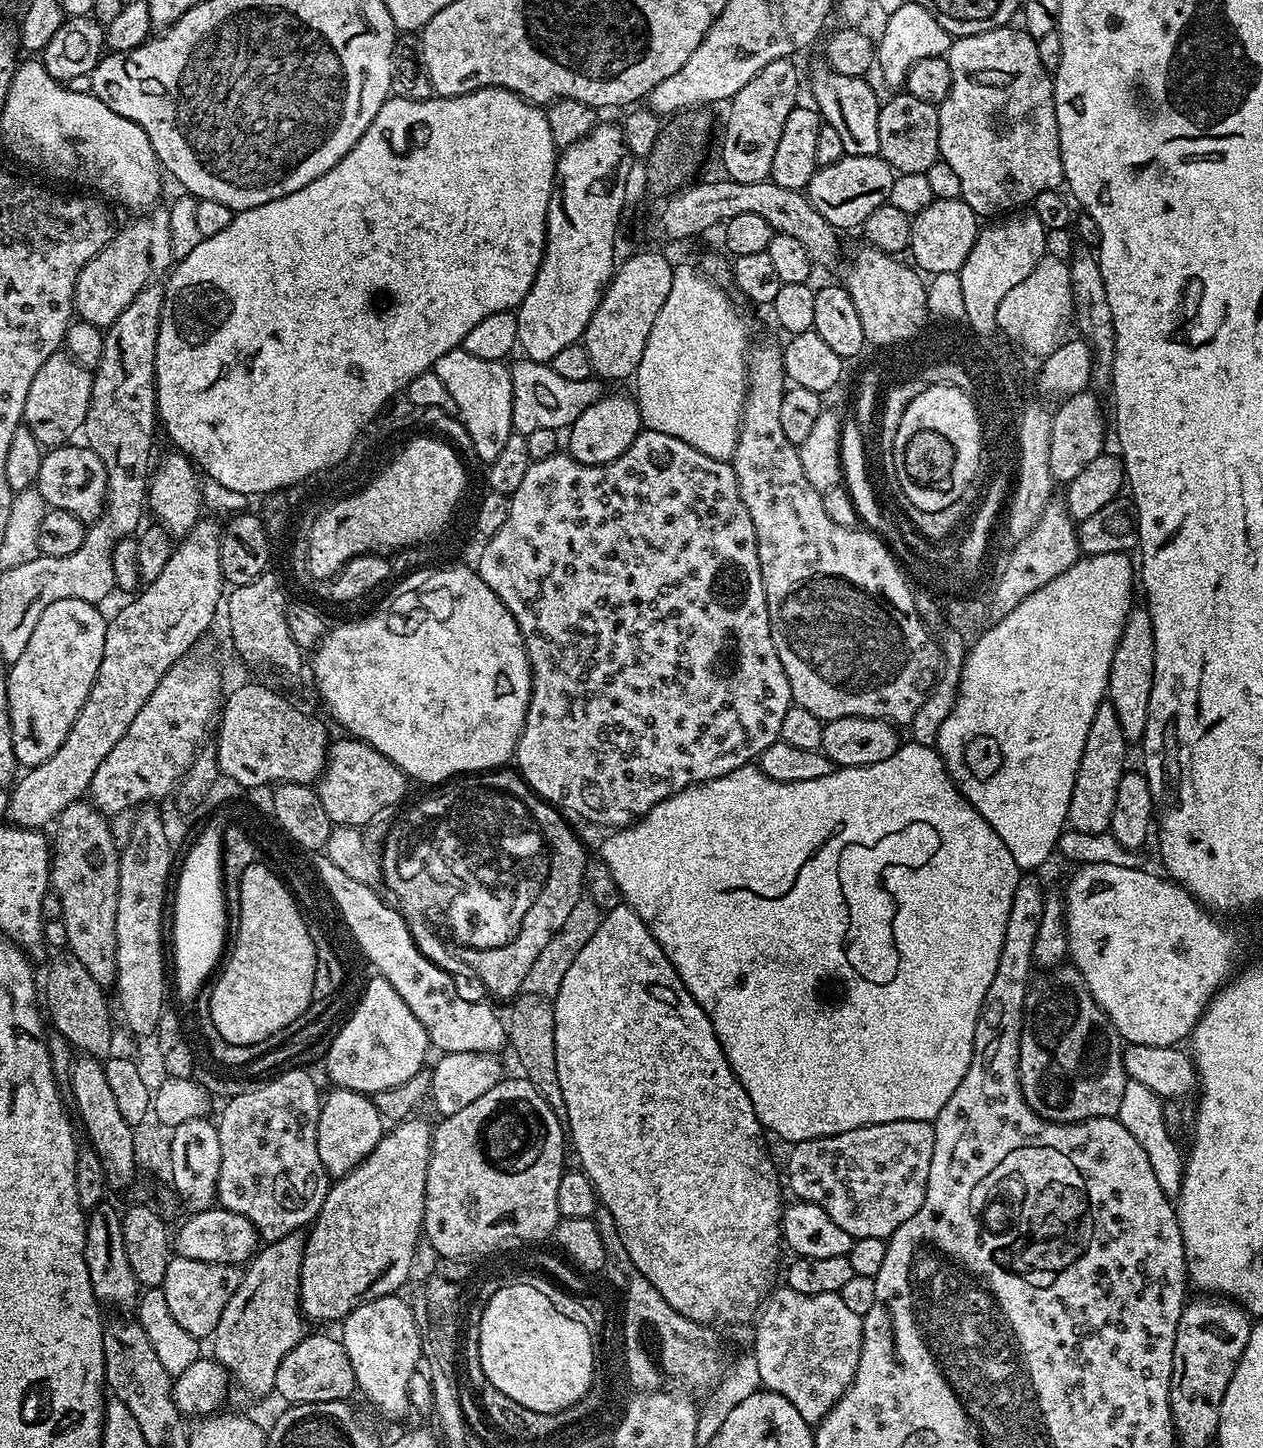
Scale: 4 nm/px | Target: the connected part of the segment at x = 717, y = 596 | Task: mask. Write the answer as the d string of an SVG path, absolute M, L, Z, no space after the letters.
M642 430L637 434L632 445L609 464L580 464L567 454L557 454L550 458L533 460L526 470L526 478L522 478L518 490L514 490L514 494L508 501L508 513L506 514L506 522L502 522L502 530L498 530L498 534L488 537L488 545L482 550L478 561L478 571L482 582L486 582L486 586L490 586L490 590L494 590L494 594L498 594L498 598L502 598L506 610L510 610L510 614L518 622L518 630L524 639L526 654L532 667L532 697L526 710L522 734L516 743L514 768L541 800L547 800L557 809L563 810L565 813L573 812L574 815L581 816L582 819L589 820L592 824L605 824L608 830L619 830L646 815L651 808L658 806L658 802L662 802L690 786L714 778L722 778L734 770L749 767L753 761L760 757L762 750L766 750L766 746L770 746L775 740L780 739L782 718L786 718L786 710L793 707L792 687L782 670L782 662L778 658L778 650L776 649L774 626L768 617L768 591L762 586L760 551L756 545L752 512L746 510L744 496L738 490L736 472L732 469L729 461L710 458L710 454L702 454L702 450L694 450L694 446L686 446L686 442L682 442L678 438L670 438L670 434L658 434L647 430Z

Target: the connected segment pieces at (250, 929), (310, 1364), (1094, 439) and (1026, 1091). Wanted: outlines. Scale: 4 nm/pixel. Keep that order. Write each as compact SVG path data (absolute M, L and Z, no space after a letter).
M257 862L246 866L240 883L240 925L236 928L236 945L227 953L224 968L219 969L223 977L219 987L209 998L210 1014L218 1034L226 1042L248 1044L262 1042L270 1034L283 1028L291 1029L296 1019L313 1003L314 990L314 942L310 942L309 921L297 903L289 885L271 871L267 863Z
M305 1335L304 1339L282 1358L282 1366L278 1366L275 1395L281 1396L285 1405L313 1404L314 1402L334 1402L348 1400L351 1392L355 1393L356 1375L354 1366L350 1366L350 1358L344 1349L343 1339L332 1336Z
M1092 390L1076 392L1073 396L1063 397L1052 412L1052 425L1048 439L1048 475L1053 481L1061 480L1066 486L1078 478L1081 470L1086 470L1094 458L1104 451L1104 408L1100 405L1097 393Z
M1072 963L1059 964L1057 968L1041 971L1039 975L1028 986L1020 1035L1020 1089L1030 1110L1054 1124L1119 1117L1122 1090L1126 1090L1129 1078L1124 1069L1125 1045L1114 1022L1110 1022L1102 1006L1098 1006L1094 994L1090 994L1086 978L1082 978Z

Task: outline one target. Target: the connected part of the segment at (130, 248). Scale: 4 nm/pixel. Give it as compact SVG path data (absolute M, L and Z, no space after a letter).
M157 206L137 216L140 216L137 220L130 221L125 228L121 227L110 243L94 258L90 258L90 262L86 262L86 266L78 274L78 282L72 299L75 315L79 319L98 326L101 330L108 329L118 318L118 314L122 314L122 310L126 310L126 306L130 306L130 302L134 302L134 298L138 298L138 294L146 285L153 283L160 278L160 275L163 277L174 264L171 254L168 208Z

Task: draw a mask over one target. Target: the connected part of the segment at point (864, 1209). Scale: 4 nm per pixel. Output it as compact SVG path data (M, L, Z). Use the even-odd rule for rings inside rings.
M903 1120L902 1122L871 1124L870 1126L862 1126L858 1130L846 1130L842 1134L803 1140L791 1145L790 1151L792 1153L788 1156L788 1176L786 1172L787 1187L788 1184L792 1187L793 1197L796 1200L805 1200L814 1206L822 1206L822 1210L826 1210L826 1214L830 1214L830 1218L834 1218L834 1222L838 1222L838 1226L842 1226L842 1230L846 1230L846 1234L850 1234L855 1239L882 1238L887 1240L894 1234L894 1230L898 1230L898 1226L902 1226L902 1222L910 1222L910 1218L914 1218L914 1214L918 1214L918 1210L922 1210L922 1202L926 1198L926 1186L930 1178L930 1158L934 1158L935 1133L936 1129L929 1121Z

